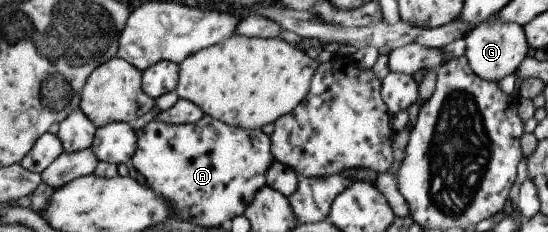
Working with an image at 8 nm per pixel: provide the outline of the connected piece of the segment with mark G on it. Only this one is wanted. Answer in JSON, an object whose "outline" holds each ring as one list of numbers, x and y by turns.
{"outline":[[492,20,484,21,476,25,468,34,463,36,465,42,464,56,469,67,476,76,482,80,497,83,508,74,515,74,515,70,524,60,528,52,528,43,525,39,523,28,516,23,505,23]]}

